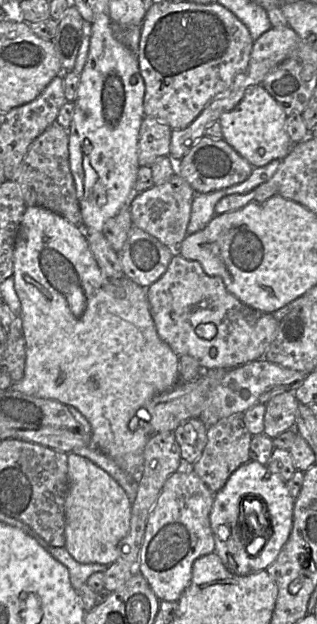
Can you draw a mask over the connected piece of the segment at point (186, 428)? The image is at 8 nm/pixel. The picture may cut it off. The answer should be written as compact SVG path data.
M200 418L188 419L175 429L174 435L184 465L191 466L201 456L207 443L207 429Z

